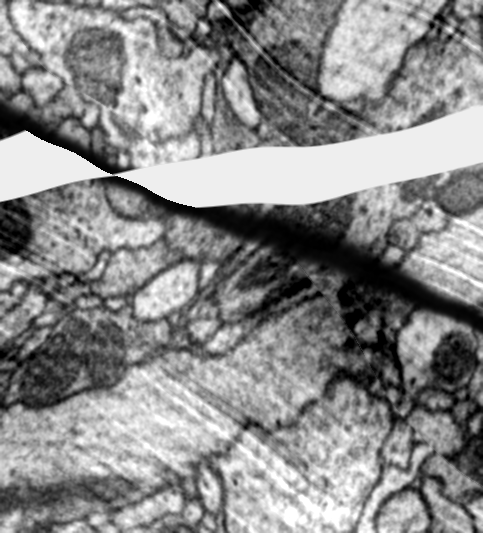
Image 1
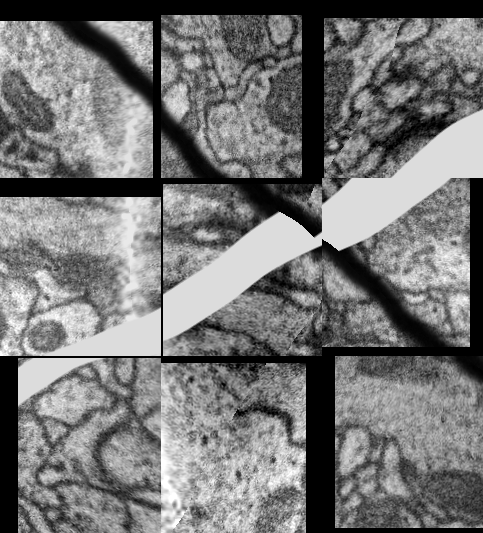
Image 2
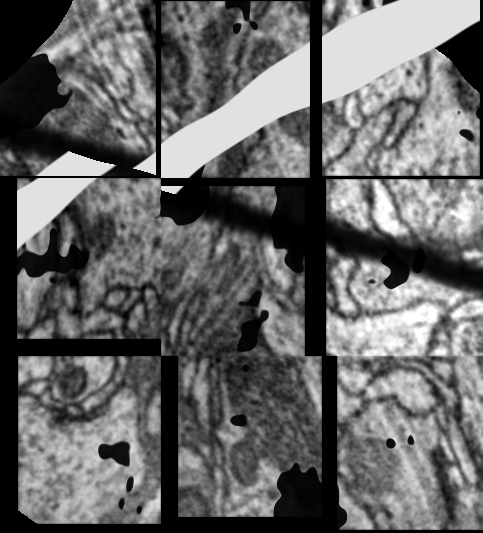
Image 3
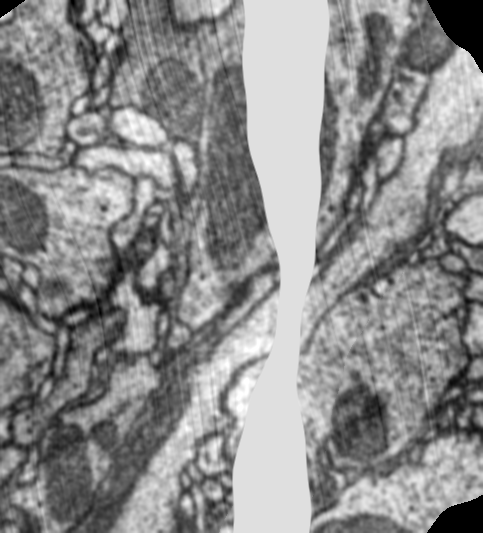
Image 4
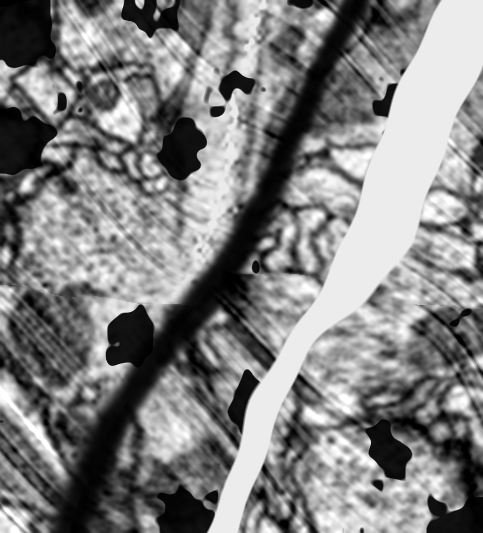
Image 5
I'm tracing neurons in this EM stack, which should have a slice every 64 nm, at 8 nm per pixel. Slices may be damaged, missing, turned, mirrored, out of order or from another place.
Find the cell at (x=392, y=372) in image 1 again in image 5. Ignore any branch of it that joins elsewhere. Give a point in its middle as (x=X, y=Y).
(x=129, y=165)

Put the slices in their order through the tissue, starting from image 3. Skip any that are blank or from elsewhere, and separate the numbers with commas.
3, 5, 4, 2, 1

